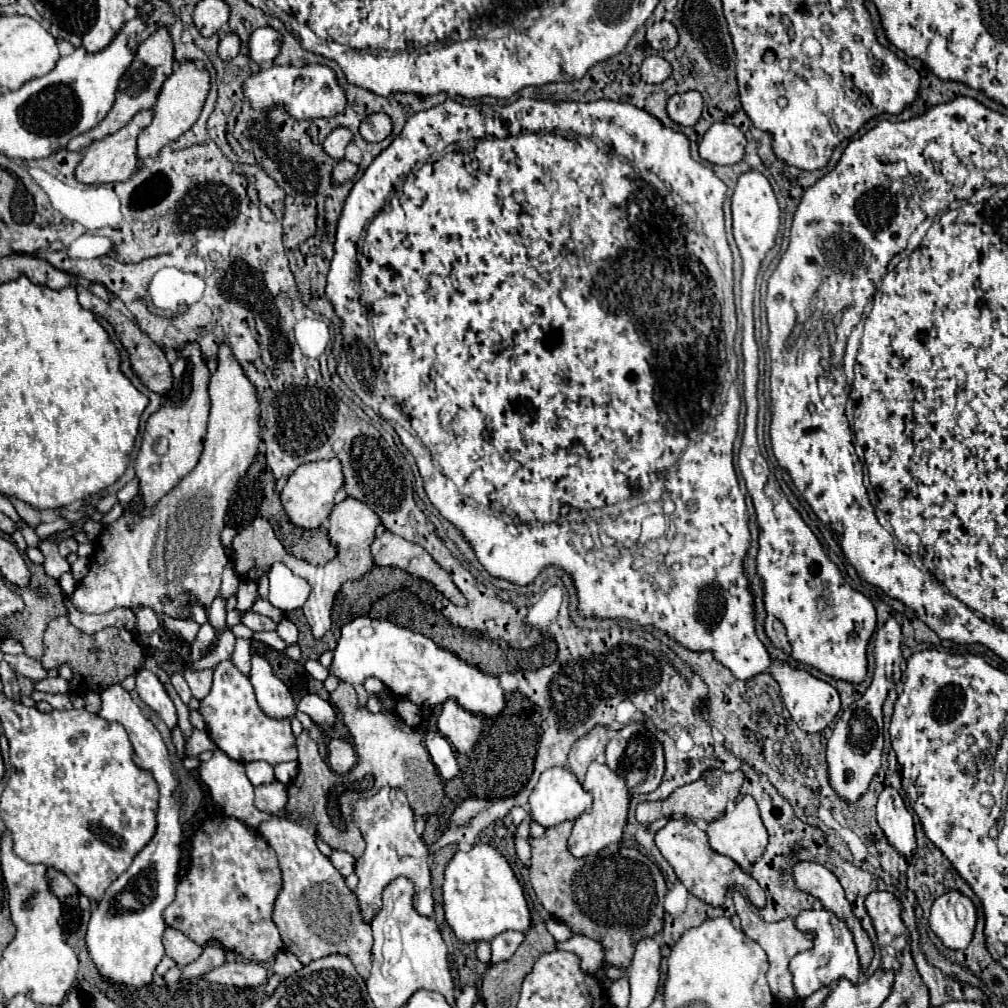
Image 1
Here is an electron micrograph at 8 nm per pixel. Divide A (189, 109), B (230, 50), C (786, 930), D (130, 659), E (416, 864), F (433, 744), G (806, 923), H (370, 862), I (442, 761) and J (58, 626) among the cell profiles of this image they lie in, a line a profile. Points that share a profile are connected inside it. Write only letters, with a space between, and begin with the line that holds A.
A
B
C
D J
E H
F I
G

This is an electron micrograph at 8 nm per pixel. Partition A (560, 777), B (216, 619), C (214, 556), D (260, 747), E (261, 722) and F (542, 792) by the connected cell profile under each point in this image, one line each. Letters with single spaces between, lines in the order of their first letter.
A F
B
C
D E

